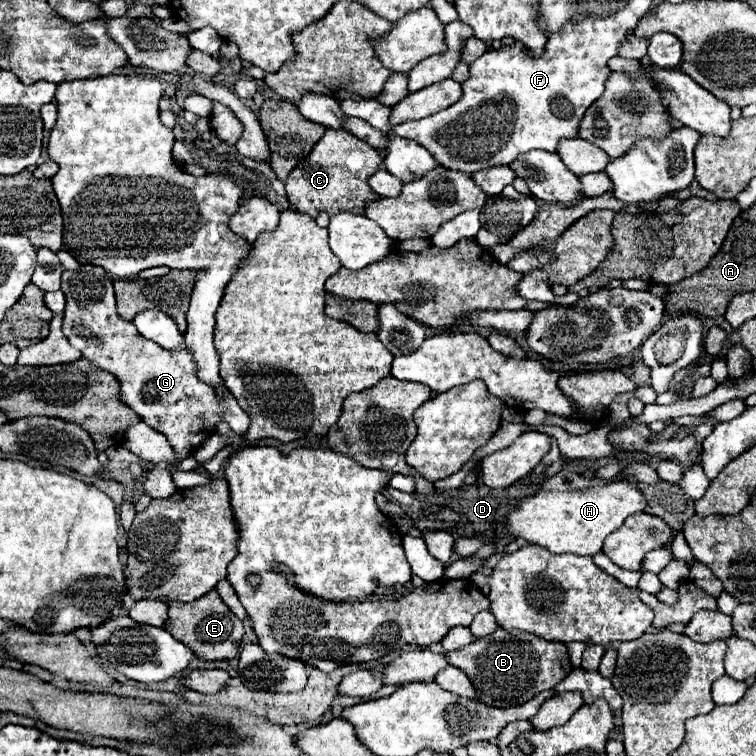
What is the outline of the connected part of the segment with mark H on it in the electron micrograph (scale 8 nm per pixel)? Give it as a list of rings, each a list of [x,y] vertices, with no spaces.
[[[626,480],[570,492],[538,490],[508,514],[504,528],[514,538],[524,538],[530,544],[544,546],[556,554],[570,552],[578,556],[594,556],[602,550],[602,542],[610,532],[618,530],[628,516],[644,512],[644,508],[646,498],[642,490],[634,482]]]

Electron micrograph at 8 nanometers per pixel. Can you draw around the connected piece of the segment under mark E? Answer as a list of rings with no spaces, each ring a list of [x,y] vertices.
[[[210,590],[208,594],[188,604],[170,602],[168,606],[170,606],[168,610],[170,616],[168,616],[168,624],[164,624],[164,630],[168,630],[176,640],[188,644],[192,652],[196,652],[196,656],[204,660],[230,660],[238,654],[244,636],[244,626],[220,600],[216,590]]]

